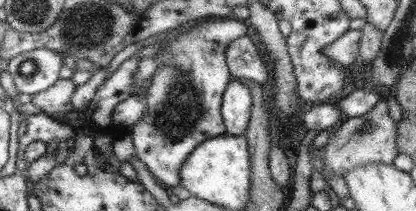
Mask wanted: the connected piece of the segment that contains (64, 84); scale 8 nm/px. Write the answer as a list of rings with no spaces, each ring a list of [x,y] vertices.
[[[57,79],[49,88],[32,95],[30,106],[35,105],[45,115],[55,118],[71,109],[69,98],[75,90],[71,79]]]

